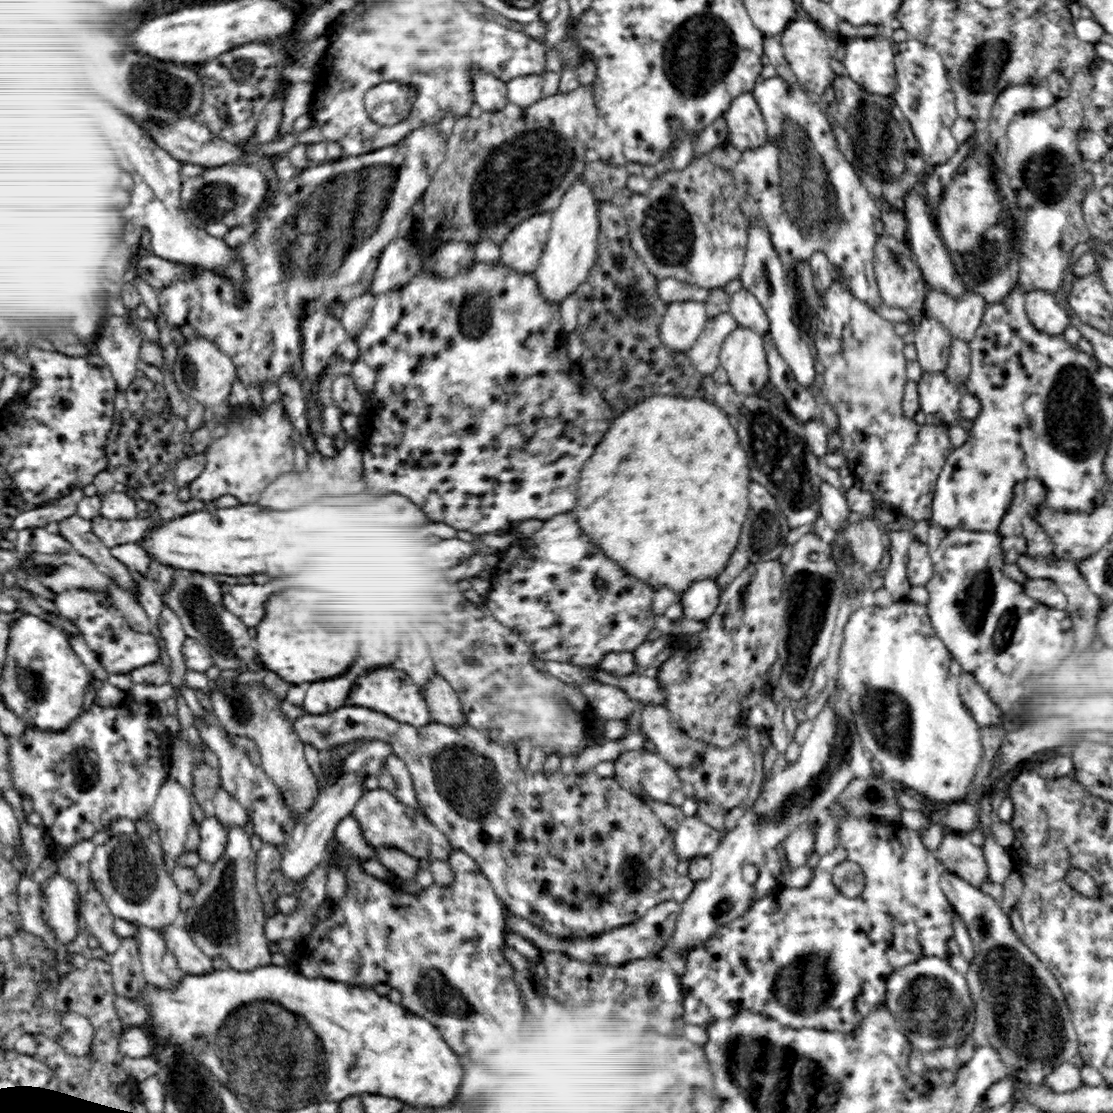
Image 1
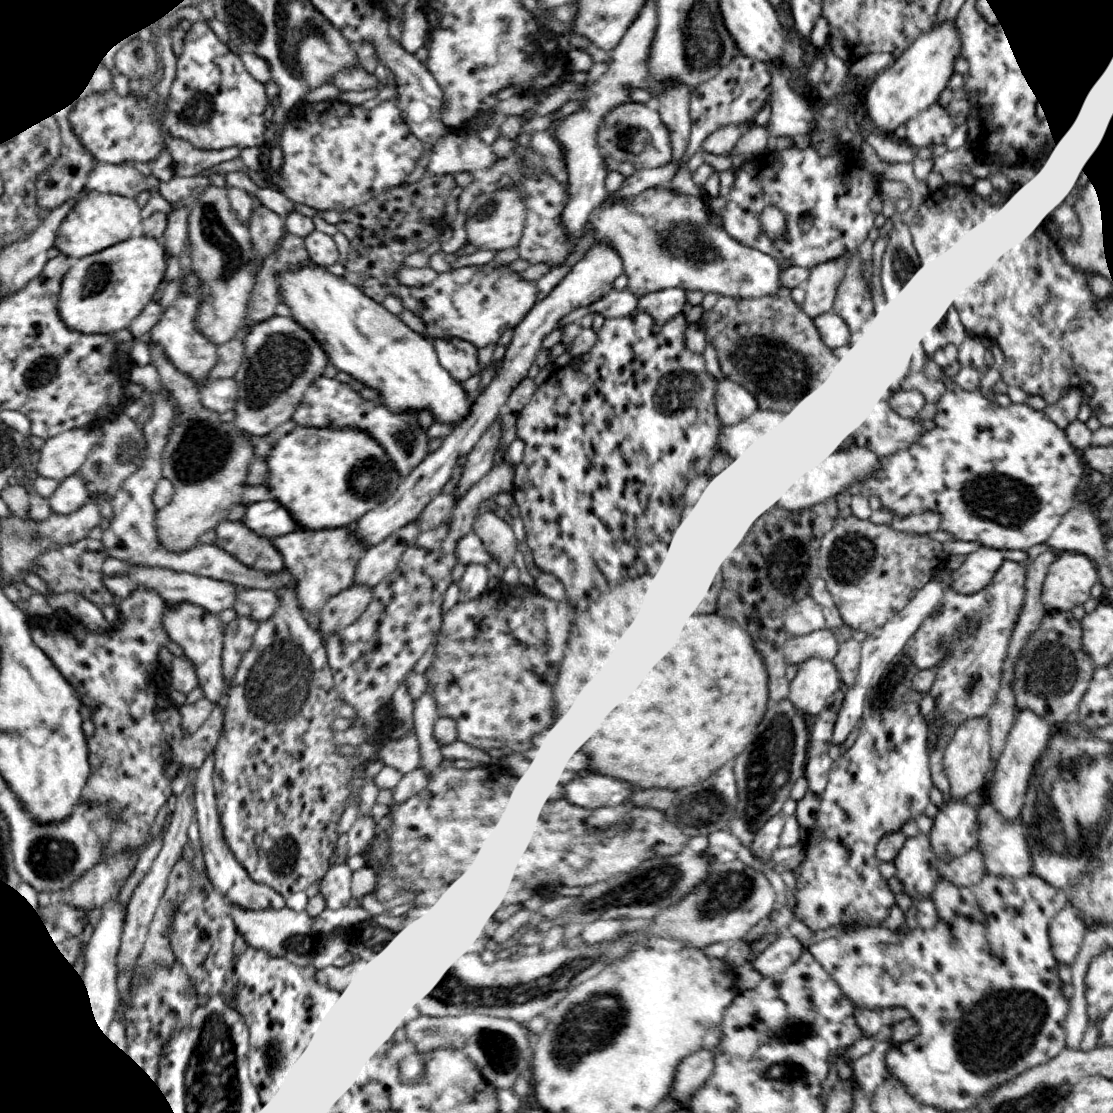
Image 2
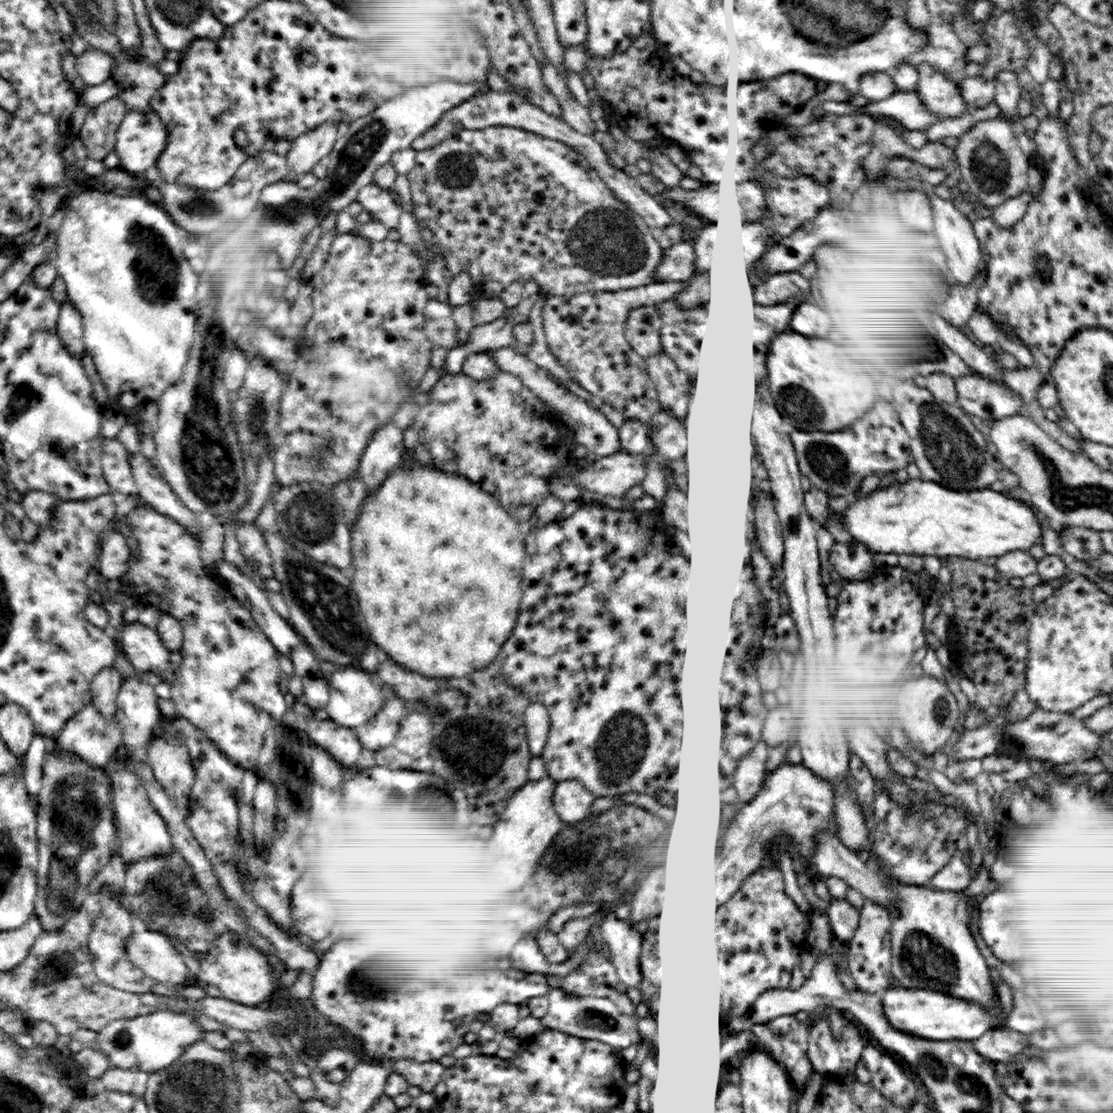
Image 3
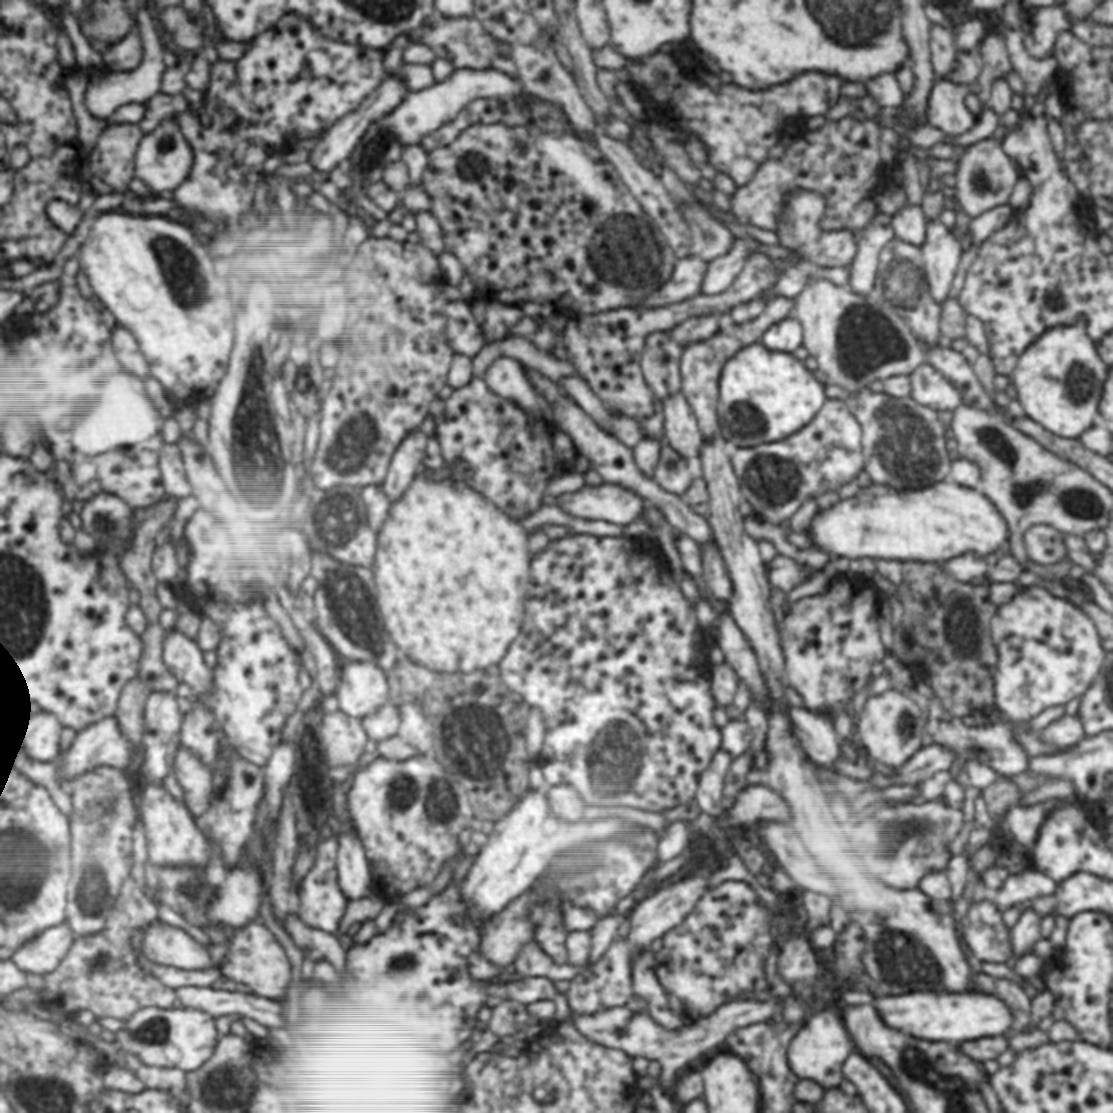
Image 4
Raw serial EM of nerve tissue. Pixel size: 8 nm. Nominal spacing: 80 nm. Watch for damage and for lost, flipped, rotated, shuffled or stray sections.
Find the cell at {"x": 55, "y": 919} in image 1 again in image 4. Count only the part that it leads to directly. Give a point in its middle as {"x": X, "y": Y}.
{"x": 1045, "y": 270}

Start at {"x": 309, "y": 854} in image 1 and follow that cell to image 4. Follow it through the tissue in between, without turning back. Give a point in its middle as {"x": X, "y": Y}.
{"x": 720, "y": 274}

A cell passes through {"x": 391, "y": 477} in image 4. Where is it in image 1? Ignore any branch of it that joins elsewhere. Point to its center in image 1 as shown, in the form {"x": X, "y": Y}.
{"x": 699, "y": 600}

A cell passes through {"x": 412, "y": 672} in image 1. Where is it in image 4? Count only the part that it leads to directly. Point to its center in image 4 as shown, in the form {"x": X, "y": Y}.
{"x": 682, "y": 432}

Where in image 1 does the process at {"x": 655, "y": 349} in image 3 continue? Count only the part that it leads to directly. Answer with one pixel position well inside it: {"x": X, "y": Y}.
{"x": 444, "y": 708}

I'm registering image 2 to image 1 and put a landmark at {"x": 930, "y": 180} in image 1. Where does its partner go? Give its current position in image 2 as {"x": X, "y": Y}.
{"x": 1058, "y": 736}

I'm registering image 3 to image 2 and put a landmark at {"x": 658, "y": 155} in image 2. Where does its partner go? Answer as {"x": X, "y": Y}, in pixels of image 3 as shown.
{"x": 874, "y": 858}

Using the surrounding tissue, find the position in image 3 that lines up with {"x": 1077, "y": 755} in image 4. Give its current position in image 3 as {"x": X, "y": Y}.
{"x": 1107, "y": 750}

